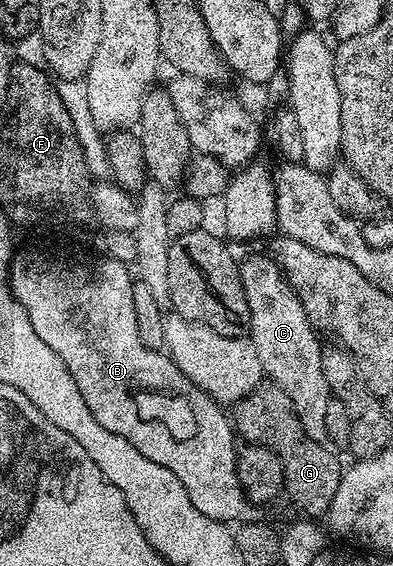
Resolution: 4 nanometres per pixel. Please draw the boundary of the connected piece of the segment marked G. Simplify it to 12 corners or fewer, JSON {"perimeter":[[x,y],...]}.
{"perimeter":[[262,382],[235,431],[282,461],[284,494],[324,516],[343,463],[299,425],[291,397]]}

